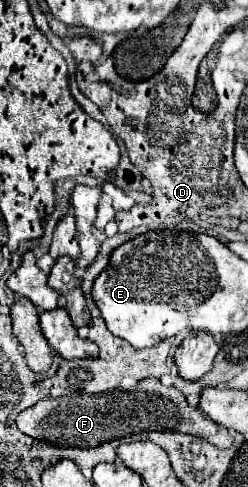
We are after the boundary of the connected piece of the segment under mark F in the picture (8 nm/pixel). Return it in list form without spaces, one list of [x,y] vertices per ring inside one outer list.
[[[146,378],[128,391],[116,389],[116,391],[106,391],[106,393],[98,393],[98,395],[66,395],[66,397],[58,397],[58,399],[42,399],[34,407],[20,411],[16,417],[16,425],[24,435],[30,435],[38,441],[46,441],[54,447],[90,449],[90,447],[98,447],[98,445],[104,445],[110,441],[128,441],[128,433],[130,433],[130,439],[132,439],[132,433],[136,433],[138,439],[144,439],[144,435],[148,435],[148,431],[166,431],[166,429],[206,439],[220,449],[230,447],[232,445],[230,431],[226,427],[220,427],[212,419],[208,419],[208,415],[204,415],[200,411],[200,407],[188,405],[186,397],[172,397],[178,393],[182,393],[182,391],[178,391],[176,387],[166,387],[156,378]]]

